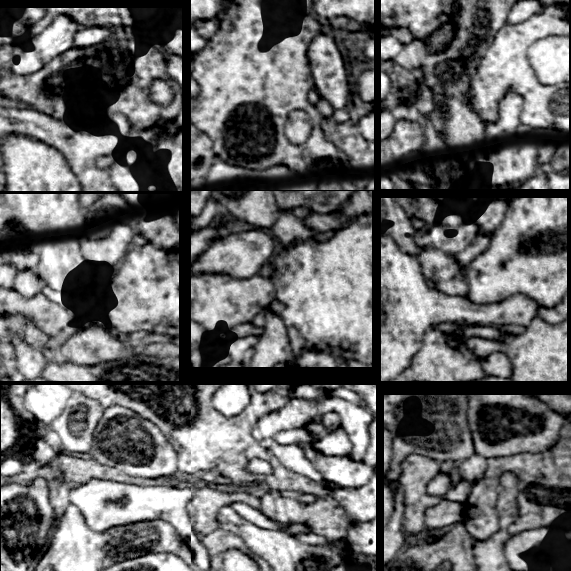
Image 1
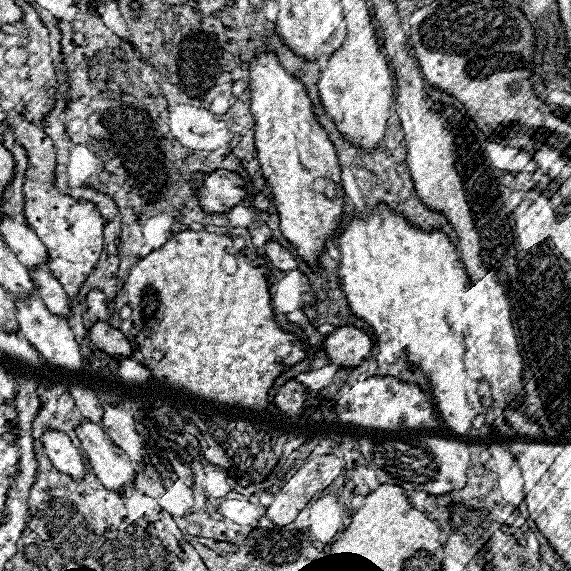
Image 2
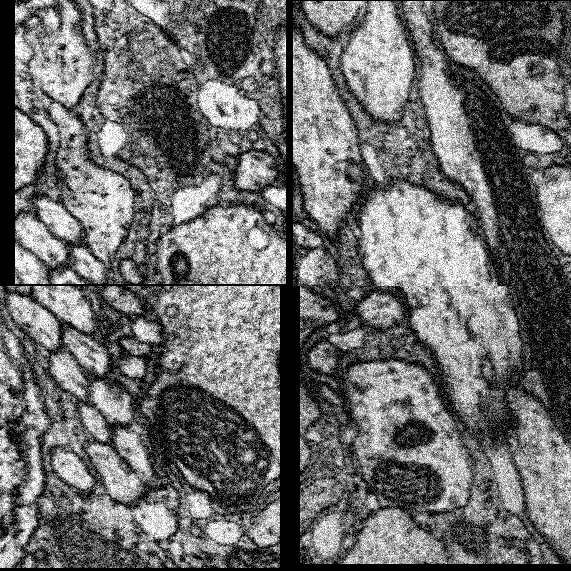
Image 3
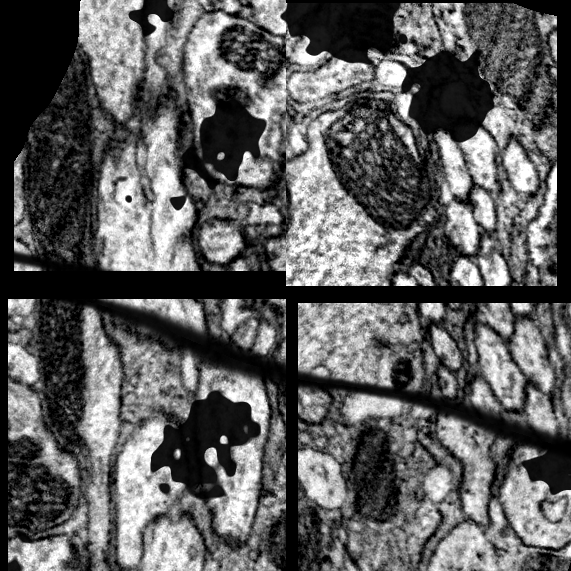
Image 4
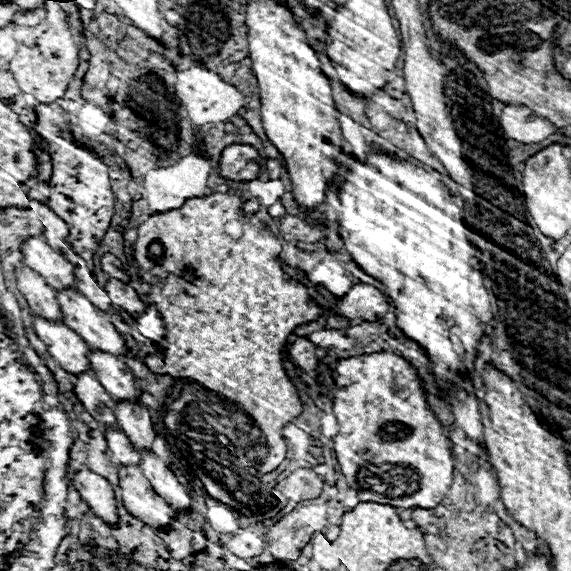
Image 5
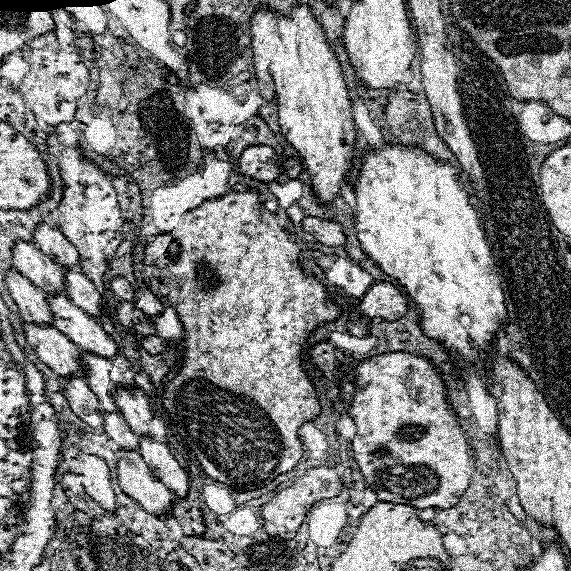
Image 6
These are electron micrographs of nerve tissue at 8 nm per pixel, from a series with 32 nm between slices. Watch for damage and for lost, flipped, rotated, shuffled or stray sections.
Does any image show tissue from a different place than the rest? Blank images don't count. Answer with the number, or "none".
1

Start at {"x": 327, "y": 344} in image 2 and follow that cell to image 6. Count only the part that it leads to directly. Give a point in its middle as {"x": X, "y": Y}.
{"x": 385, "y": 301}

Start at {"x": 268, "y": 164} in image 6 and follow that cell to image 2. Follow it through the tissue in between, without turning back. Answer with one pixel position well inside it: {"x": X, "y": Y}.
{"x": 222, "y": 190}

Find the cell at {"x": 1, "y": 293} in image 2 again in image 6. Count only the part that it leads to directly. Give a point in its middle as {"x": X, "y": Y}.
{"x": 32, "y": 305}

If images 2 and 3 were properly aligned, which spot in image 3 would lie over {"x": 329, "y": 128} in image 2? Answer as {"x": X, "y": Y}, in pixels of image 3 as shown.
{"x": 349, "y": 110}

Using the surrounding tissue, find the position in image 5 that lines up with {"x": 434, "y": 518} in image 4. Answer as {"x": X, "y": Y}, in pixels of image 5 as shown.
{"x": 82, "y": 93}

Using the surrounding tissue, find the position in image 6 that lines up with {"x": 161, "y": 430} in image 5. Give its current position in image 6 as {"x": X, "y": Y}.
{"x": 155, "y": 409}

